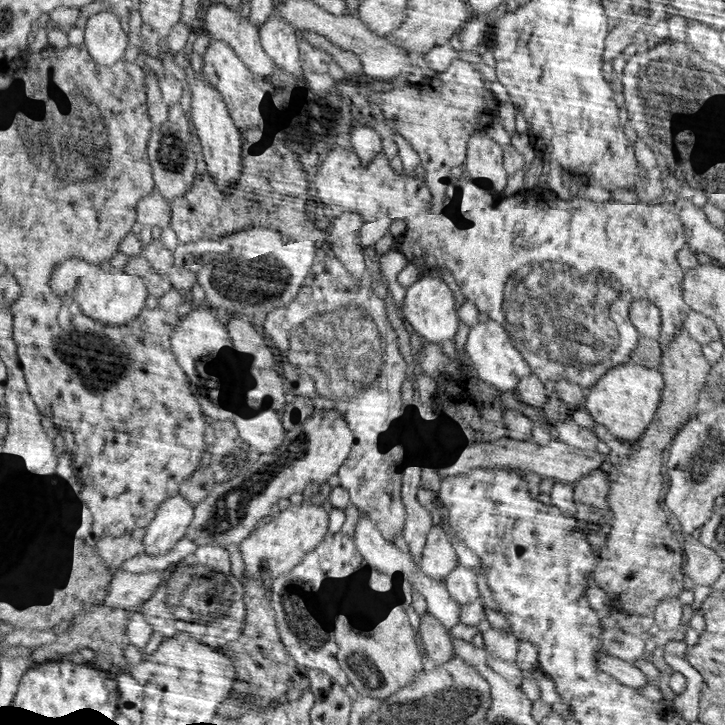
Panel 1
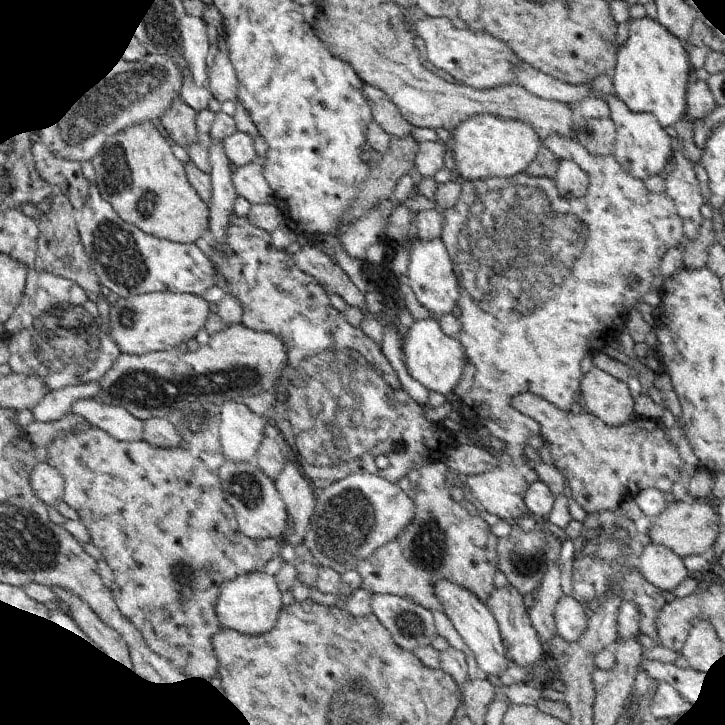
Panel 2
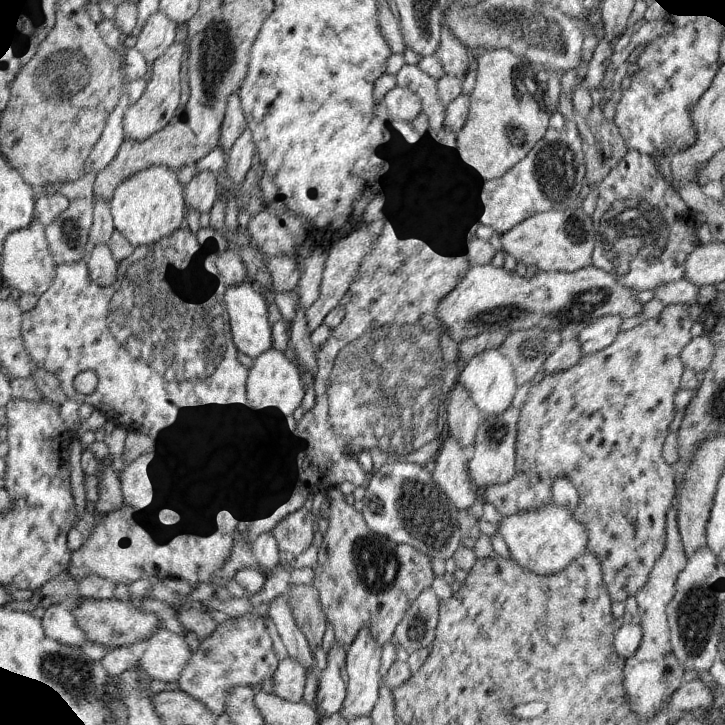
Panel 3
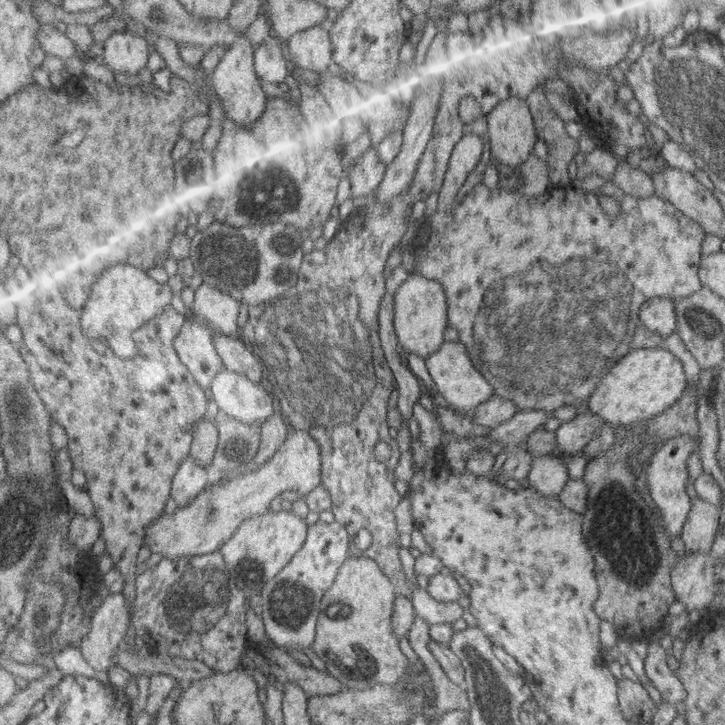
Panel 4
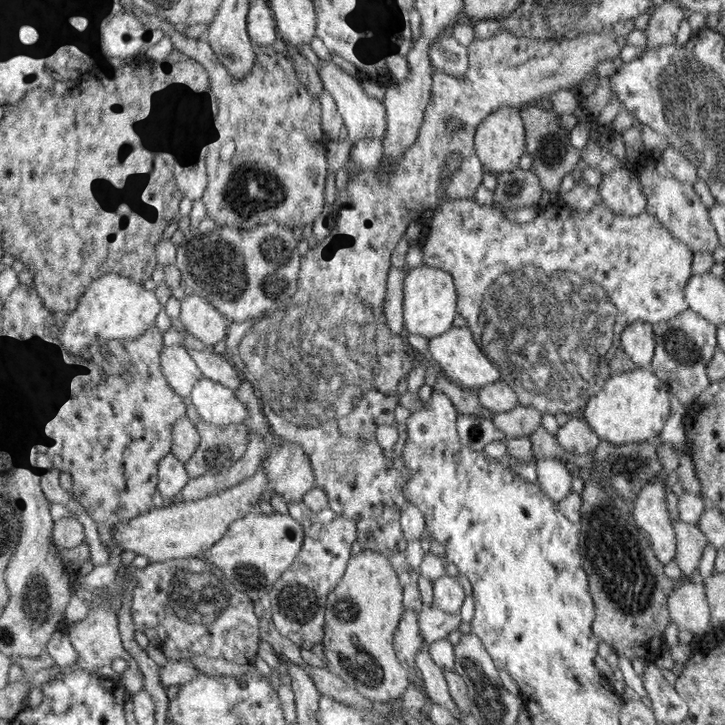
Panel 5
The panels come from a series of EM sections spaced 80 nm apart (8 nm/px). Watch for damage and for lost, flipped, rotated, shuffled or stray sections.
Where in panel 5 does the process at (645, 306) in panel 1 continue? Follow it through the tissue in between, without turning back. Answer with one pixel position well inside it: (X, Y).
(637, 340)

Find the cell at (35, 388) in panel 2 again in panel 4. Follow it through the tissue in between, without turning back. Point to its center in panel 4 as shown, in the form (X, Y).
(110, 621)

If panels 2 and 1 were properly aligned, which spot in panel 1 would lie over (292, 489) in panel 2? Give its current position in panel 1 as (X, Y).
(242, 343)

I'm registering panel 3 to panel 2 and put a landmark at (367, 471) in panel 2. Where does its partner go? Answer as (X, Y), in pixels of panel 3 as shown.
(381, 467)

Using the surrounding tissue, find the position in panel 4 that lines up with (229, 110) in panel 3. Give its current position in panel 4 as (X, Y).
(585, 502)

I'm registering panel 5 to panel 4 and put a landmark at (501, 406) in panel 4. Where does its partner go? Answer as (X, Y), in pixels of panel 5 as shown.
(510, 393)

